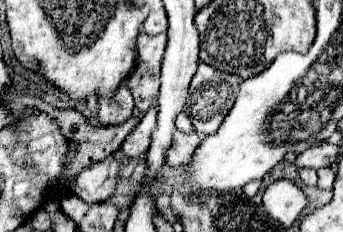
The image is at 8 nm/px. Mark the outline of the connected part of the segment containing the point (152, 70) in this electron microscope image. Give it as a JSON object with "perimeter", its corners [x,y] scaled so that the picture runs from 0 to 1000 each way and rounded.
{"perimeter":[[[402,147],[397,190],[397,284],[367,336],[373,379],[385,388],[391,448],[408,483],[461,448],[461,379],[466,379],[466,276],[484,216],[484,147]]]}

